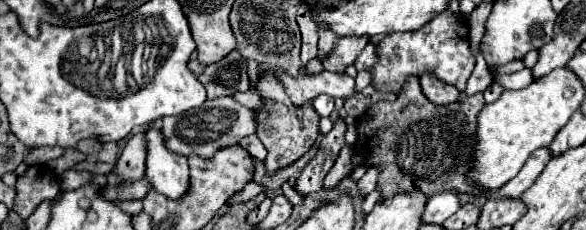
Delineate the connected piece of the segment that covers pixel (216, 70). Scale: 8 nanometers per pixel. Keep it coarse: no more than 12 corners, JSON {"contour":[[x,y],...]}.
{"contour":[[236,51],[208,65],[198,77],[208,97],[234,95],[250,87]]}

